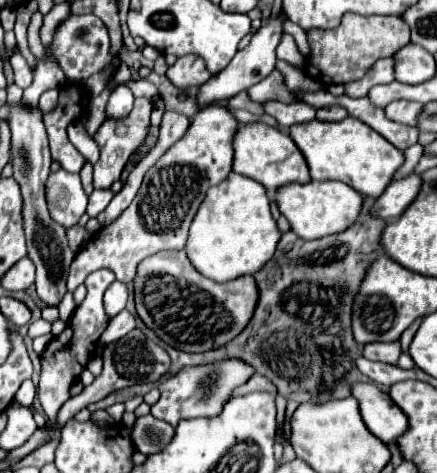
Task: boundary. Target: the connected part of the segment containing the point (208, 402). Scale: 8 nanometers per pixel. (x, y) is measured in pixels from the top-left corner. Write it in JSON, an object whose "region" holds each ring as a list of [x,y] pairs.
{"region":[[[237,359],[219,361],[219,363],[203,365],[203,367],[183,367],[177,375],[173,375],[169,381],[163,381],[159,385],[161,397],[153,405],[153,417],[163,419],[175,427],[181,419],[219,415],[221,407],[229,401],[231,391],[235,387],[243,385],[253,373],[255,371],[249,365],[245,365],[243,361],[237,361]]]}

